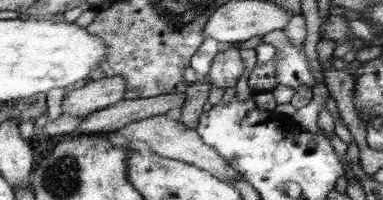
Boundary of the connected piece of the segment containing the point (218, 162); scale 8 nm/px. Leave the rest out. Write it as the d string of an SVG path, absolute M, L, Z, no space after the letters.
M166 114L153 115L152 117L145 117L144 119L133 121L122 126L122 129L118 131L128 141L142 141L148 144L150 149L154 150L154 153L158 153L162 157L175 159L176 161L184 161L188 165L198 166L198 169L207 170L214 177L220 178L224 182L232 184L237 177L242 176L213 146L206 145L204 139L202 139L196 130L190 129L178 120L168 119Z

